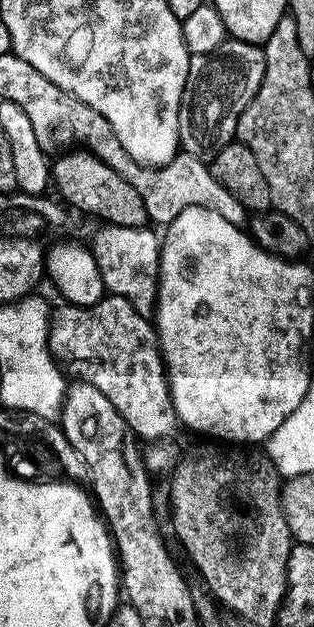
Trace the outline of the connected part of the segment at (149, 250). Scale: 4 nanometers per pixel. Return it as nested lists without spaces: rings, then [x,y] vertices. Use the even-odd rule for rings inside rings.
[[[106,224],[98,227],[89,249],[95,255],[95,263],[101,272],[104,291],[116,298],[129,300],[133,308],[144,316],[154,315],[159,296],[159,251],[160,239],[155,238],[151,228],[121,228]]]

